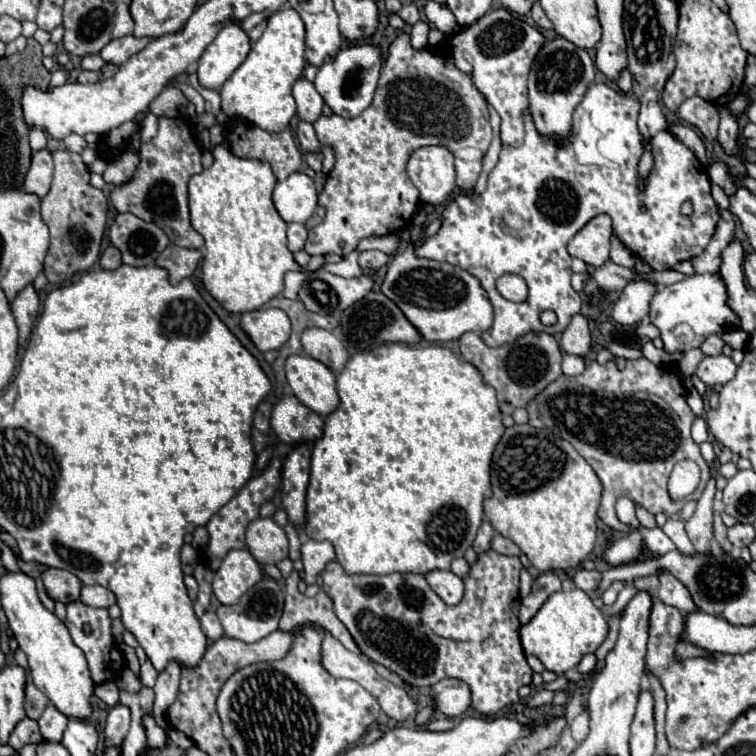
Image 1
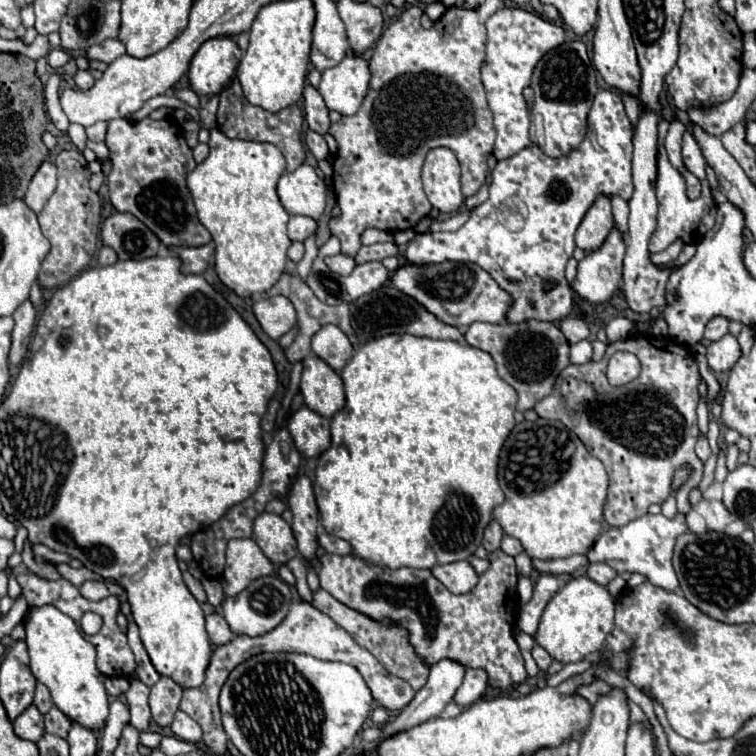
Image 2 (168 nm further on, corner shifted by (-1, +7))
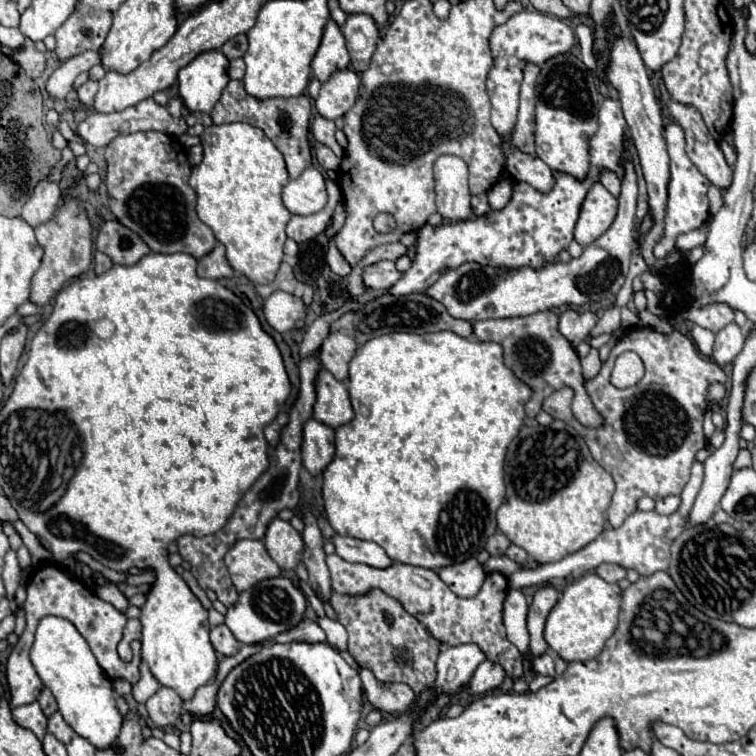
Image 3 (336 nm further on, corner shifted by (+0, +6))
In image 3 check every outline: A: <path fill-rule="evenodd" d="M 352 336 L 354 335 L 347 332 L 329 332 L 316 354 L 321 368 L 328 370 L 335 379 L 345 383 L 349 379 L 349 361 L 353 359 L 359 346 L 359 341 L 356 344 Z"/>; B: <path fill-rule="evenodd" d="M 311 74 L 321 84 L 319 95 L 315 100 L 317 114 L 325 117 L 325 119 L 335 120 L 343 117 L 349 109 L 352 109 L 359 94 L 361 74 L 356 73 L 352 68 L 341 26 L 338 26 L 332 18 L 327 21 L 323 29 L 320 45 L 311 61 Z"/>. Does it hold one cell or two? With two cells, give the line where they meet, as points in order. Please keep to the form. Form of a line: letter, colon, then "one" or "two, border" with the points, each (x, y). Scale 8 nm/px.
A: one
B: two, border (350, 66), (336, 70), (321, 84)

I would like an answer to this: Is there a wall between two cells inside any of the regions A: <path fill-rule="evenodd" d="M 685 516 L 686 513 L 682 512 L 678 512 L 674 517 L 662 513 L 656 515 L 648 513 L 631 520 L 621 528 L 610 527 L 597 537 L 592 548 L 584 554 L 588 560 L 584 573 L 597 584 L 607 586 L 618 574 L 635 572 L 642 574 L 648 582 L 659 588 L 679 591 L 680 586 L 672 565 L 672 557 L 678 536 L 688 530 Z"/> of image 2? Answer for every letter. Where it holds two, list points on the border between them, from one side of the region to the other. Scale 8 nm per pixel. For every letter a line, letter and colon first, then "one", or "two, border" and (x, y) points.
A: two, border (588, 564), (604, 562), (618, 573)

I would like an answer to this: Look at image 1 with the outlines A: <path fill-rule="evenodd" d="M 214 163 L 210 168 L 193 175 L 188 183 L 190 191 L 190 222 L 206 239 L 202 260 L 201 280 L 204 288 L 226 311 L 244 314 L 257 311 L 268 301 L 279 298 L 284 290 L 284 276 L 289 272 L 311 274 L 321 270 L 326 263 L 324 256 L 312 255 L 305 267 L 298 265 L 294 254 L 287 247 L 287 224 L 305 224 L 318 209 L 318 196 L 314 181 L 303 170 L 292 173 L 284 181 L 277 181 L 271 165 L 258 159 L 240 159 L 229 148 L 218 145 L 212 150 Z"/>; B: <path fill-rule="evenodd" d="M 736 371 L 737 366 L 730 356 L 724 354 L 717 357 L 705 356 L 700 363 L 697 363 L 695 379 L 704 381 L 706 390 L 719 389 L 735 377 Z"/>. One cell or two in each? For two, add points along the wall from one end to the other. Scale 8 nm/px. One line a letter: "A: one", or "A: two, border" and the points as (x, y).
A: two, border (277, 181), (272, 189), (271, 198), (275, 210), (286, 224)
B: one

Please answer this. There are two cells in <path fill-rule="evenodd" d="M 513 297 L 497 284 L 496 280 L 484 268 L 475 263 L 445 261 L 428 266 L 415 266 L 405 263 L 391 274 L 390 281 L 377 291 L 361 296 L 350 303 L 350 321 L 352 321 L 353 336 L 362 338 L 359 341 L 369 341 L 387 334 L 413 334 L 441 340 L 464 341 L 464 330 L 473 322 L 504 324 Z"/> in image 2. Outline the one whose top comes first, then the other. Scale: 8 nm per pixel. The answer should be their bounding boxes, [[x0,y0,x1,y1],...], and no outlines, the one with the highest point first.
[[390,261,513,330],[349,282,464,341]]

